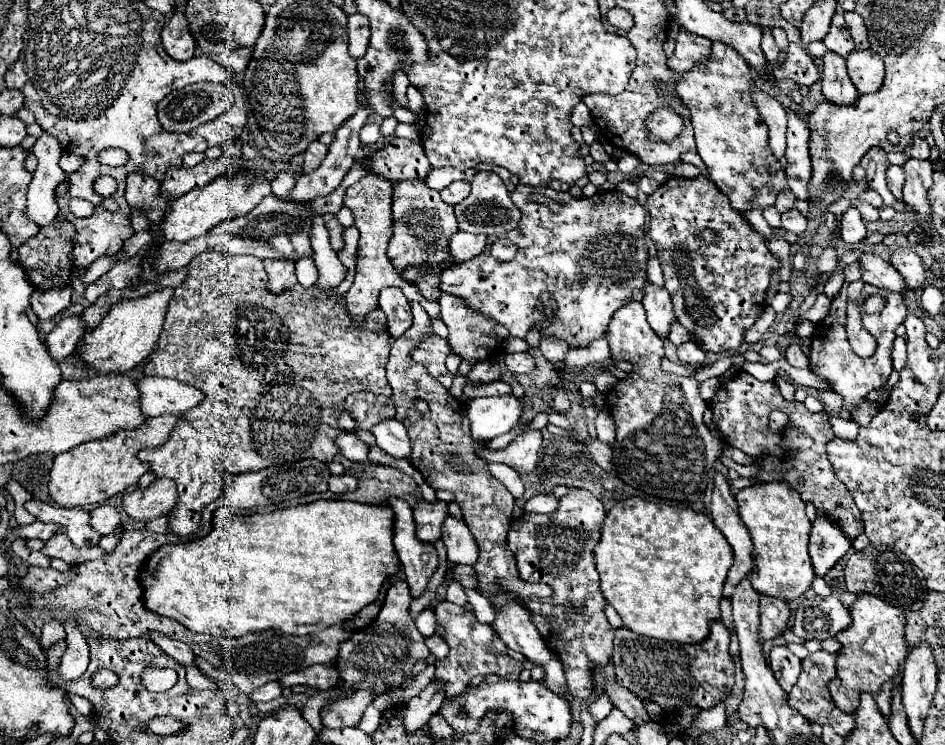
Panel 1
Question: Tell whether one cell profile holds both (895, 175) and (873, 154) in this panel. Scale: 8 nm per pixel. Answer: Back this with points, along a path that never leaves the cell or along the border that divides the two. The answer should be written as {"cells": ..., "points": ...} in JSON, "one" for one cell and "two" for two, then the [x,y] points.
{"cells":"two","points":[[891,164],[886,171],[886,181],[888,181],[888,189],[898,200]]}

